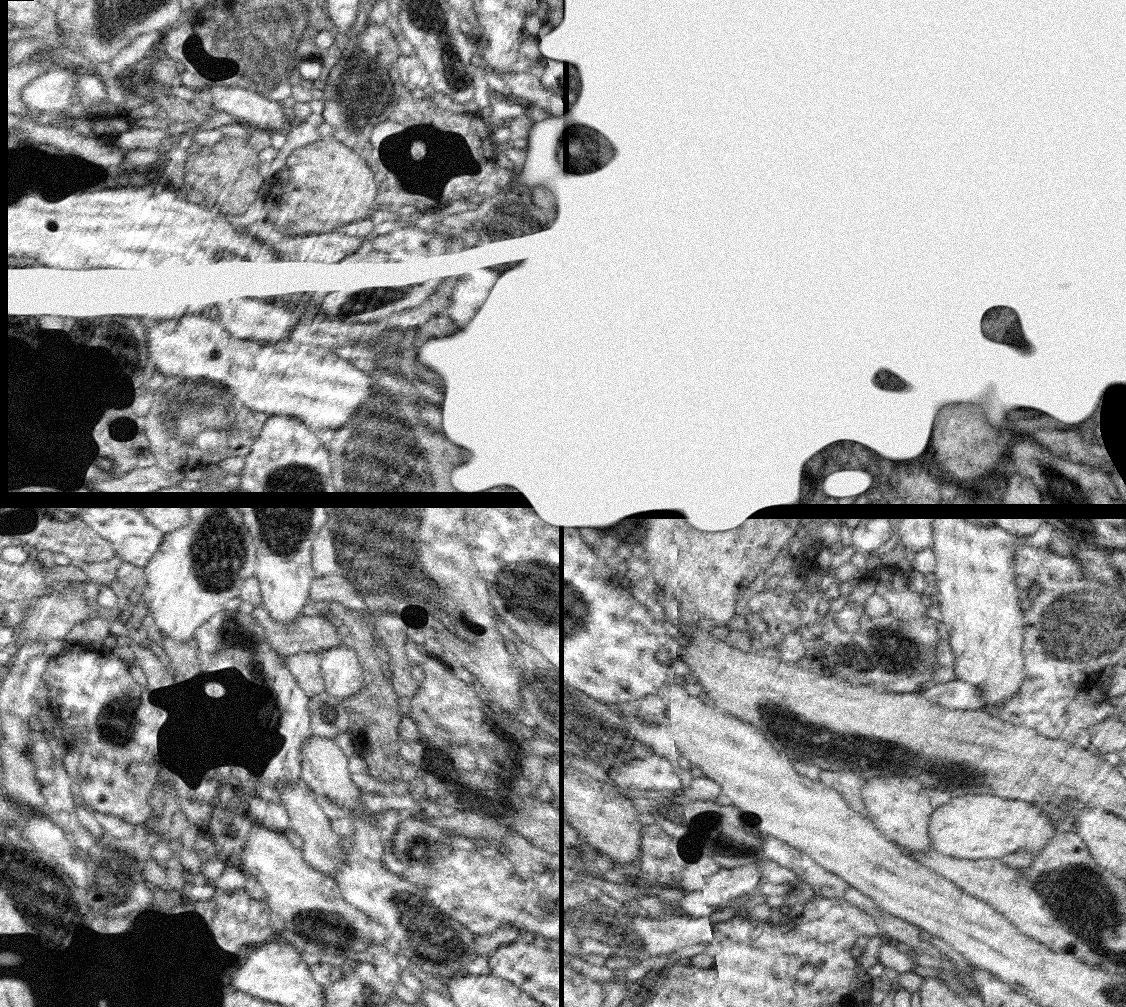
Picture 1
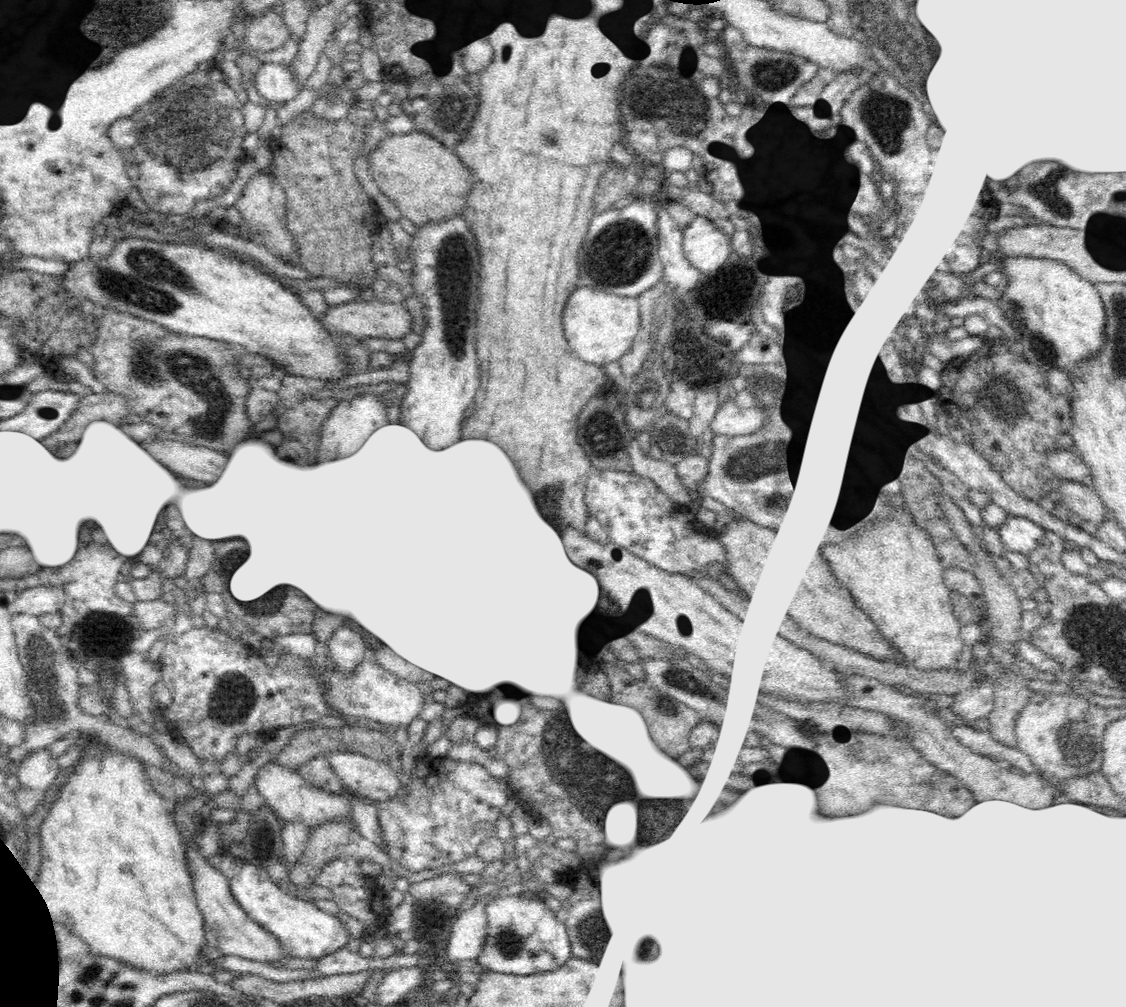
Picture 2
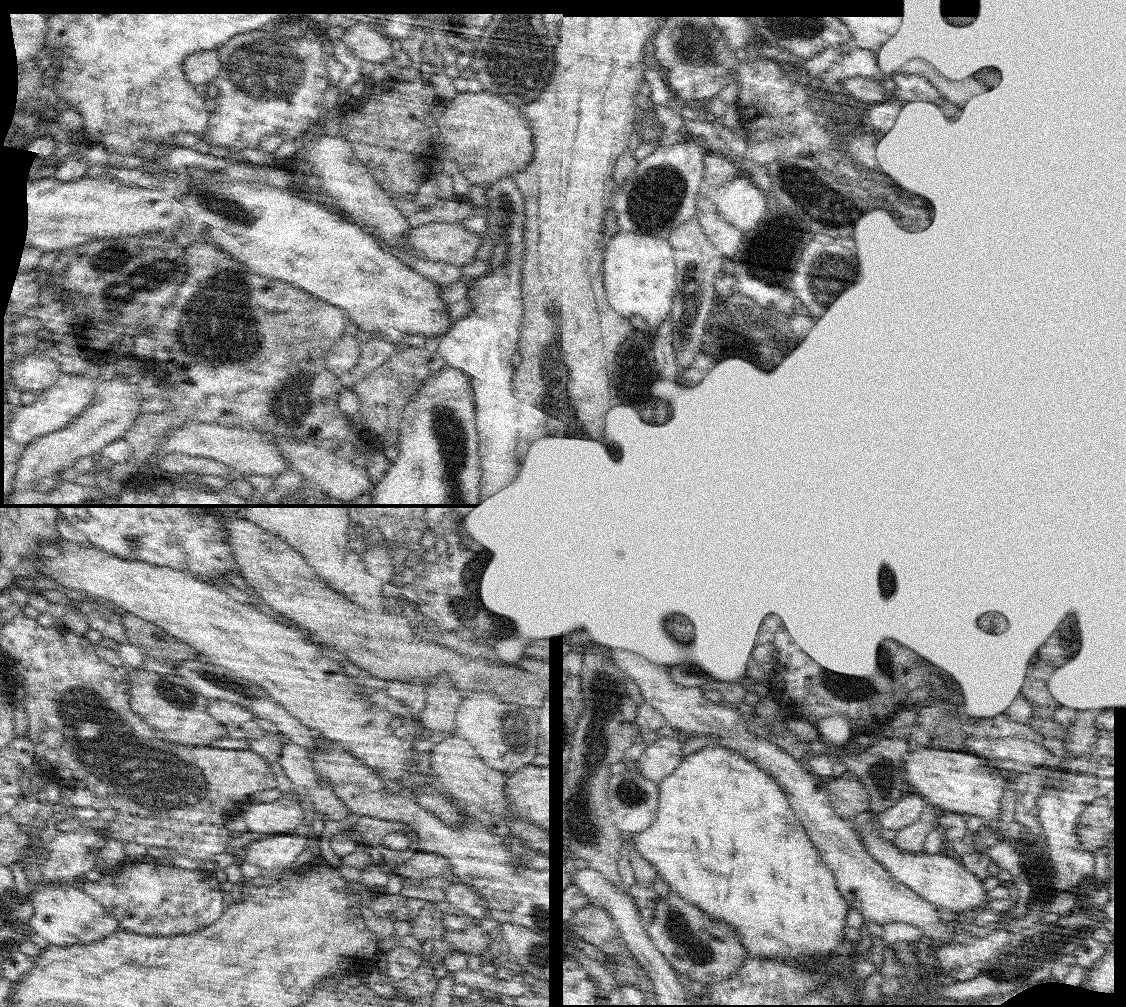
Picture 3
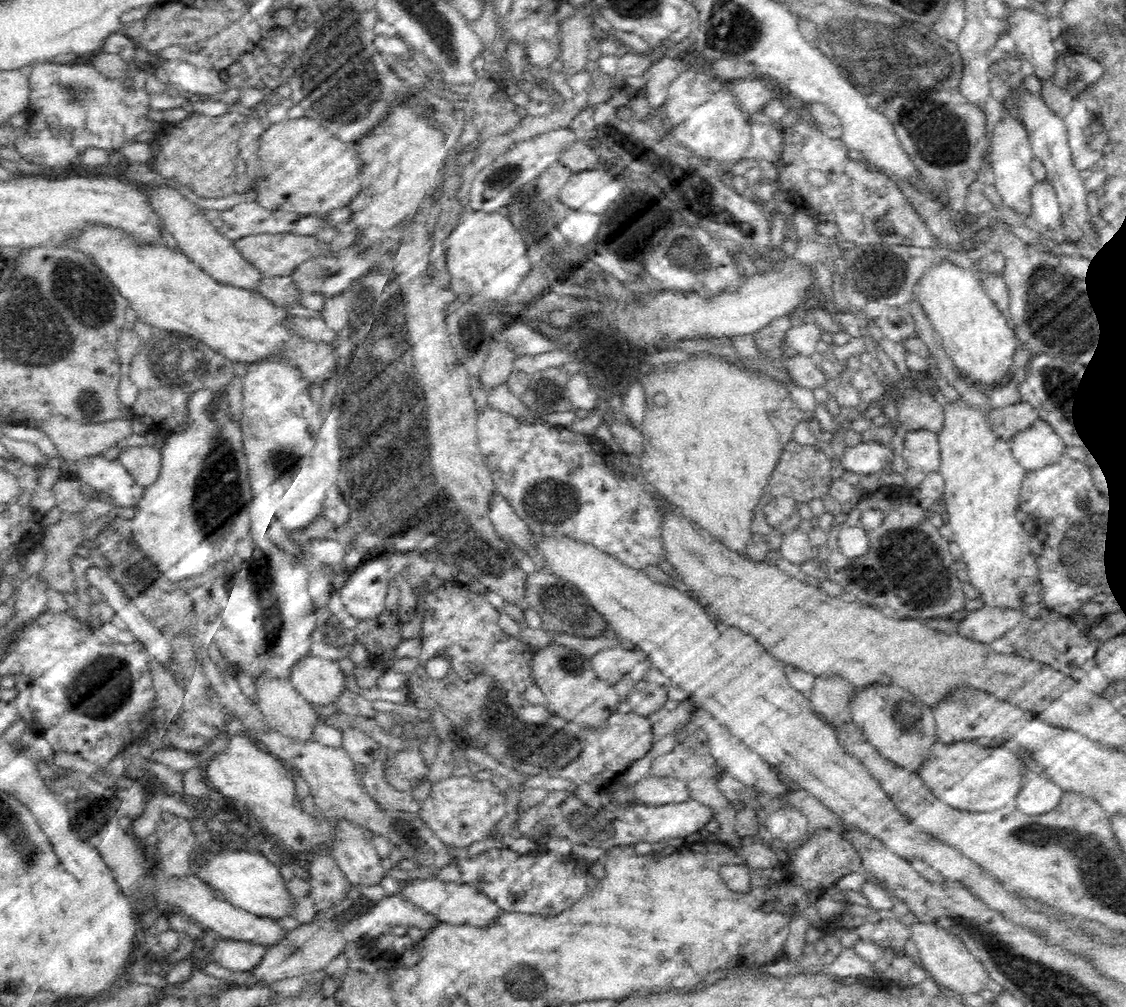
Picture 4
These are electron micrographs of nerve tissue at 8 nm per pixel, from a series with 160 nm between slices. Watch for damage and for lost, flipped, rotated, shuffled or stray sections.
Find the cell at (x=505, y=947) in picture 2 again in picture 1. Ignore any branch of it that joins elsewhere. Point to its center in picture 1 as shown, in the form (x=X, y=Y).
(x=496, y=1003)

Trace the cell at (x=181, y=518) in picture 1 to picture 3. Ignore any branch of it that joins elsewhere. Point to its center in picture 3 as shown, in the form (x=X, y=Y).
(x=336, y=476)

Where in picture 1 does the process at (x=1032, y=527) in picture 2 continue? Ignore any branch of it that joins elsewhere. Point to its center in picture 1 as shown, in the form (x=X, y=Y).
(x=871, y=534)

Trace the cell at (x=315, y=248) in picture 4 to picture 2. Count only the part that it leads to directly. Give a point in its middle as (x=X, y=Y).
(x=380, y=319)

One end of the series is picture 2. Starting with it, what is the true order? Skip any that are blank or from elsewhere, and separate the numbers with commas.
2, 3, 4, 1

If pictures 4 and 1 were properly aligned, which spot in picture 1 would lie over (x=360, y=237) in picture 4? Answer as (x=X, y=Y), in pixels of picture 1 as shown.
(x=374, y=242)

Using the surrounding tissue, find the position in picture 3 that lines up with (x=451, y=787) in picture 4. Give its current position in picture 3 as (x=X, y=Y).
(x=85, y=823)

